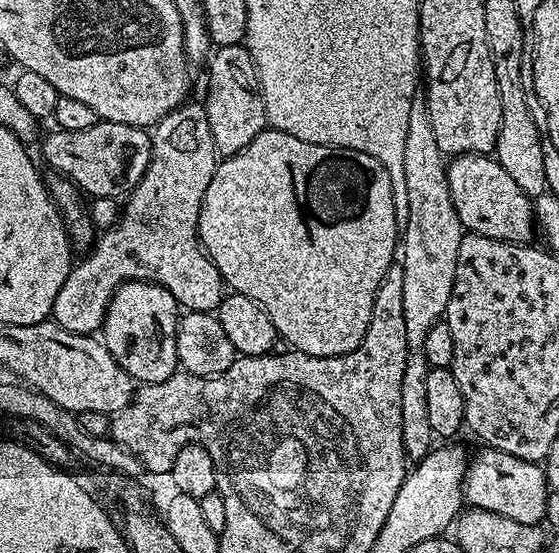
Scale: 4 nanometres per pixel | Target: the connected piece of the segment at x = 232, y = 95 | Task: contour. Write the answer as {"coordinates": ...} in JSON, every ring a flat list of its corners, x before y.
{"coordinates":[[244,44,222,45,208,58,209,90,205,93,203,104,207,123,211,123,211,139,215,139,215,147,222,158,235,155,255,139,267,127,265,119,265,104,261,94,261,84,257,78,257,68]]}

